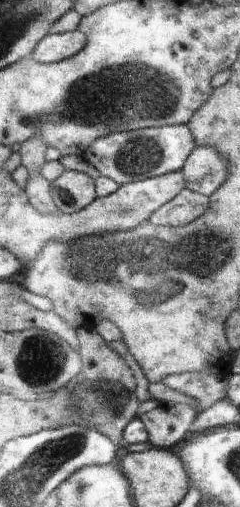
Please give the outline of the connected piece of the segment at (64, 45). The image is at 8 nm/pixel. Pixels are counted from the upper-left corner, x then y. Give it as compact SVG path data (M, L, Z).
M80 30L64 34L48 34L38 42L34 54L36 62L55 63L76 56L86 44L86 36Z

